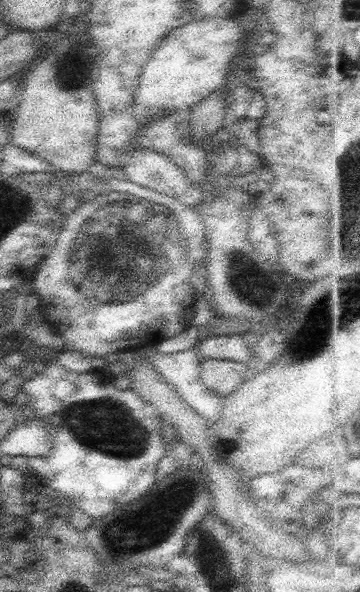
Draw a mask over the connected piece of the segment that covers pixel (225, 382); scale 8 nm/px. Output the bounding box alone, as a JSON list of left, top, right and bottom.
[201,358,246,396]

